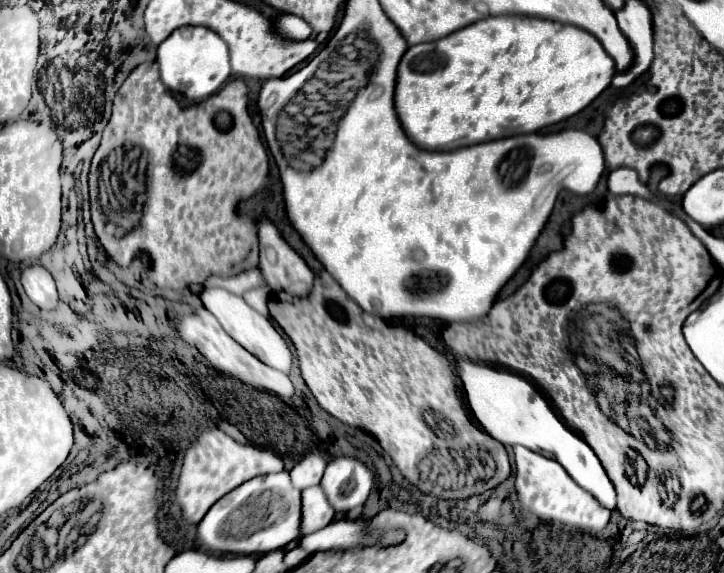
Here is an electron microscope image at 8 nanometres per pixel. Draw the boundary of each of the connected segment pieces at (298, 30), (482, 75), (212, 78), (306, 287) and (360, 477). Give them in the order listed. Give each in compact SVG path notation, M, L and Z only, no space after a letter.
M280 15L278 19L274 19L276 25L278 25L278 31L286 37L294 37L294 39L306 39L310 37L310 27L300 19L300 17L294 17L294 15Z
M498 15L436 43L410 47L400 61L396 111L406 135L430 151L534 133L586 109L612 81L614 59L588 31L538 17Z
M180 27L158 47L158 65L162 83L176 93L184 93L188 99L200 101L224 87L228 77L232 75L228 45L220 35L210 31L208 27Z
M258 221L260 235L260 273L272 291L286 291L292 297L306 297L314 281L312 269L282 239L278 229L268 221Z
M336 457L328 463L320 485L336 511L350 511L366 503L374 473L356 457Z

